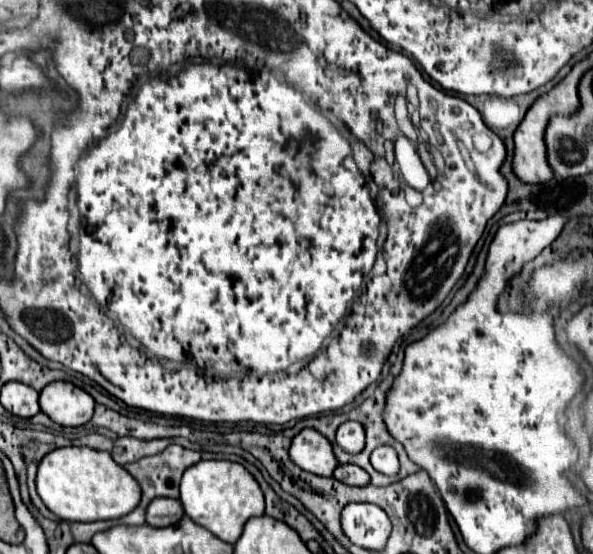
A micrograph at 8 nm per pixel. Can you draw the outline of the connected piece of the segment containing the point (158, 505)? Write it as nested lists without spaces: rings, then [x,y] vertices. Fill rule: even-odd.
[[[157,498],[147,508],[147,524],[149,526],[173,526],[177,520],[183,518],[181,502],[169,498]]]

